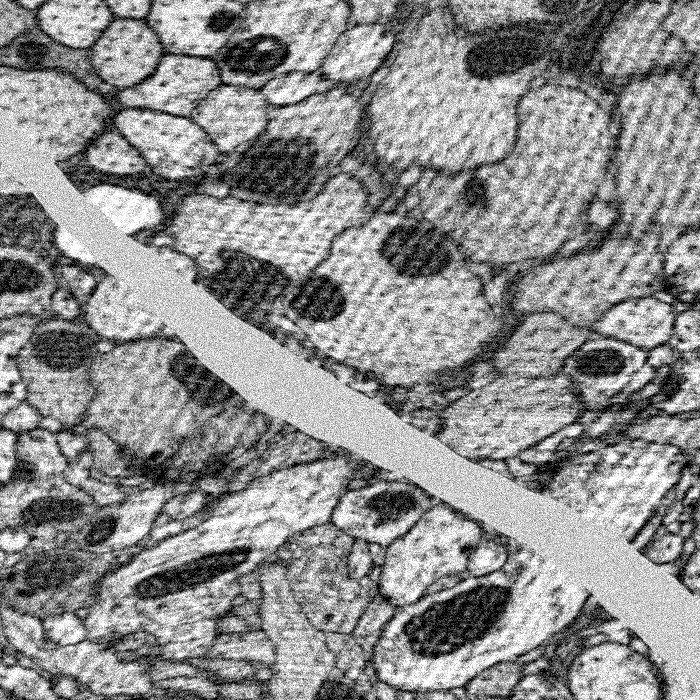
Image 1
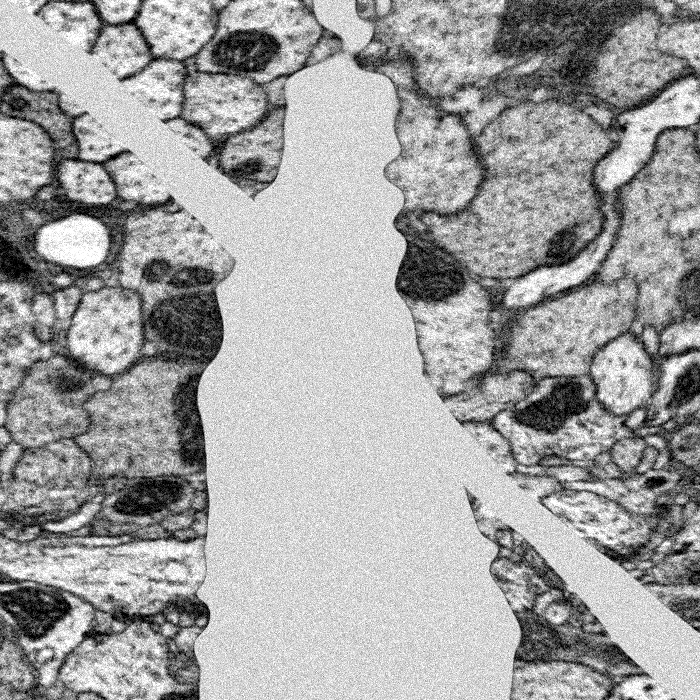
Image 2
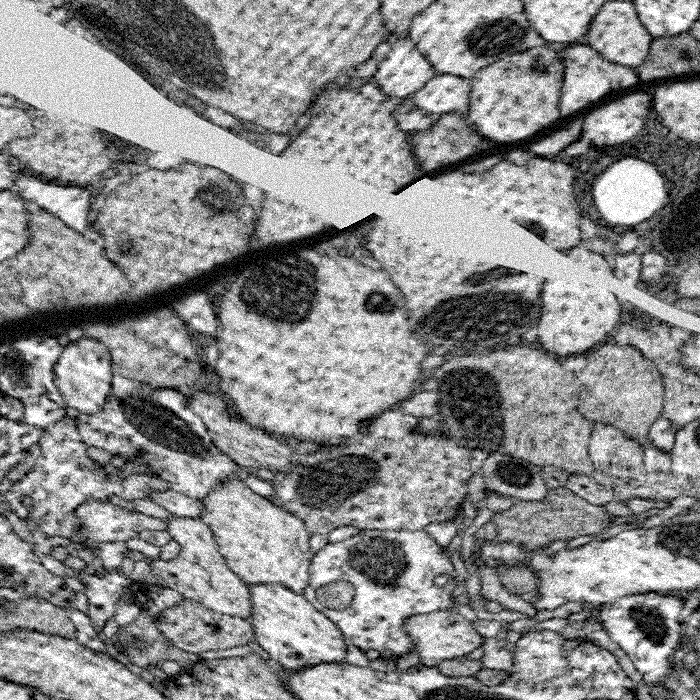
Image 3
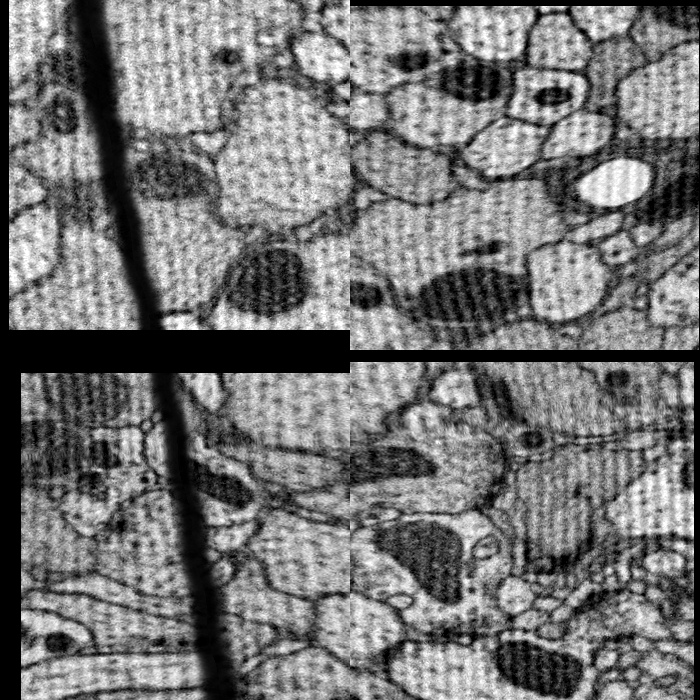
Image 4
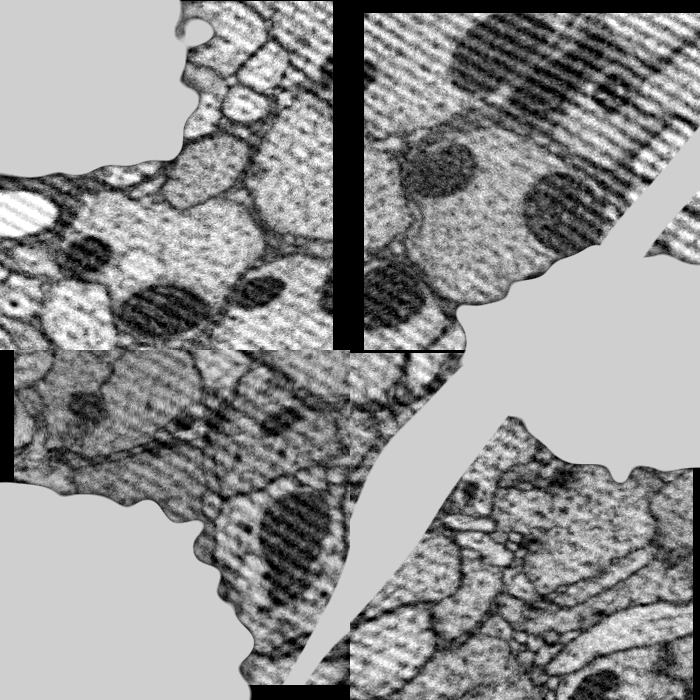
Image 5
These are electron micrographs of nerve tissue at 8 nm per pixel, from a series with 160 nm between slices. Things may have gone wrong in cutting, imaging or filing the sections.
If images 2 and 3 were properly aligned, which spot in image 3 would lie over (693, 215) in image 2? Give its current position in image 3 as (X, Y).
(36, 288)

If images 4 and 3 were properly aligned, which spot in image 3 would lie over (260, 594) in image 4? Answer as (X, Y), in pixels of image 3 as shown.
(220, 582)

